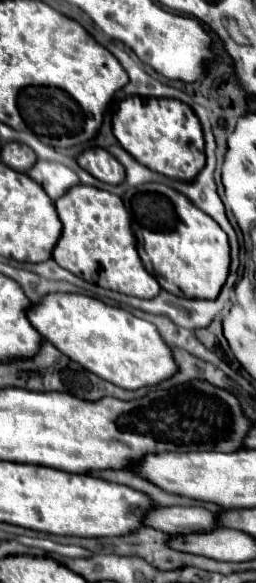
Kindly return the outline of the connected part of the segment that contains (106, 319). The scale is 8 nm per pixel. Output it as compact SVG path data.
M49 293L41 303L27 309L27 317L43 339L55 343L63 355L123 389L157 385L177 371L171 349L157 335L155 325L137 319L121 307L105 305L95 297L81 293Z

